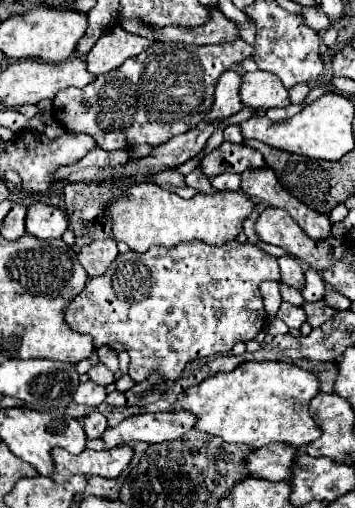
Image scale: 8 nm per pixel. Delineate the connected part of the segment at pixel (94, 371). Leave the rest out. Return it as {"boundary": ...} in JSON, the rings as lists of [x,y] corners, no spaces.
{"boundary":[[[104,363],[94,365],[94,367],[88,371],[88,375],[90,375],[90,379],[92,379],[94,383],[98,383],[98,385],[110,385],[110,383],[114,383],[114,373],[112,373]]]}

